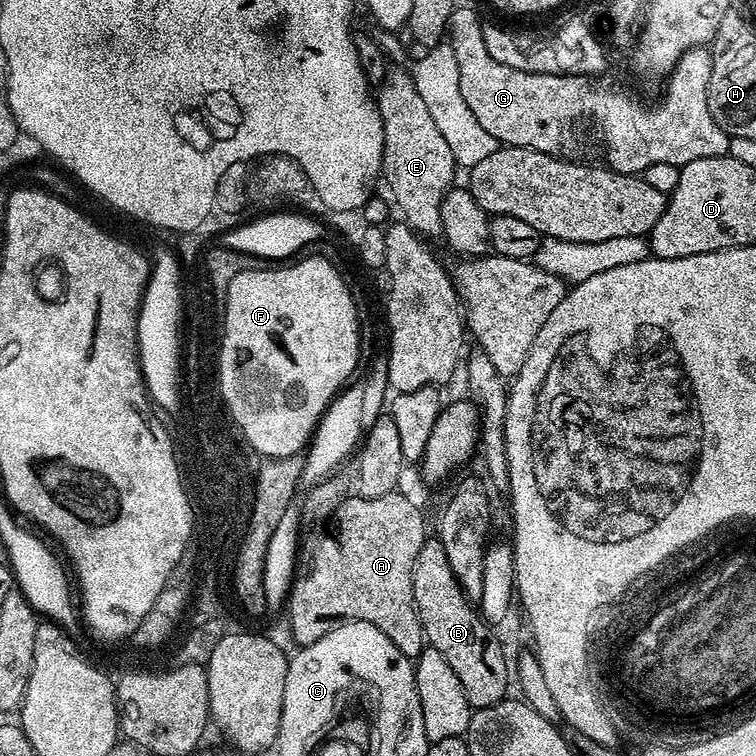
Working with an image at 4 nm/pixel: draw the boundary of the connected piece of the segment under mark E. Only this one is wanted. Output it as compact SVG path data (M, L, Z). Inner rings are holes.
M396 66L387 73L383 83L375 93L376 108L380 111L384 130L383 183L388 183L392 191L391 199L395 207L400 207L403 223L411 226L421 237L439 237L443 233L442 202L453 187L452 180L458 173L454 154L446 146L446 138L434 123L430 109L418 94L411 71ZM396 68L396 69L394 69ZM396 199L396 202L395 200Z

